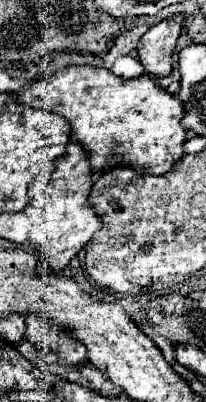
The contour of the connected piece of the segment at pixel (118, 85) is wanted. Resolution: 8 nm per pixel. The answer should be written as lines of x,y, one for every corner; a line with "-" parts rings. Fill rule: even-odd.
89,65
67,67
55,73
55,77
33,81
31,87
17,93
17,99
23,105
55,111
65,117
71,125
73,139
91,153
95,177
115,167
135,165
145,169
145,173
163,175
183,157
183,143
189,139
189,129
181,125
183,103
149,75
121,79
109,69

